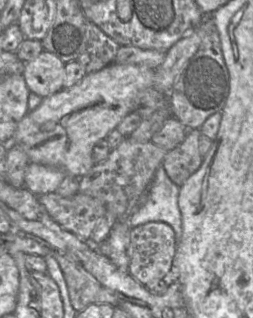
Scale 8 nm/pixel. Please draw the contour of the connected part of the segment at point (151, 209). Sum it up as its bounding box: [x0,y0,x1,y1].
[125,166,182,243]

